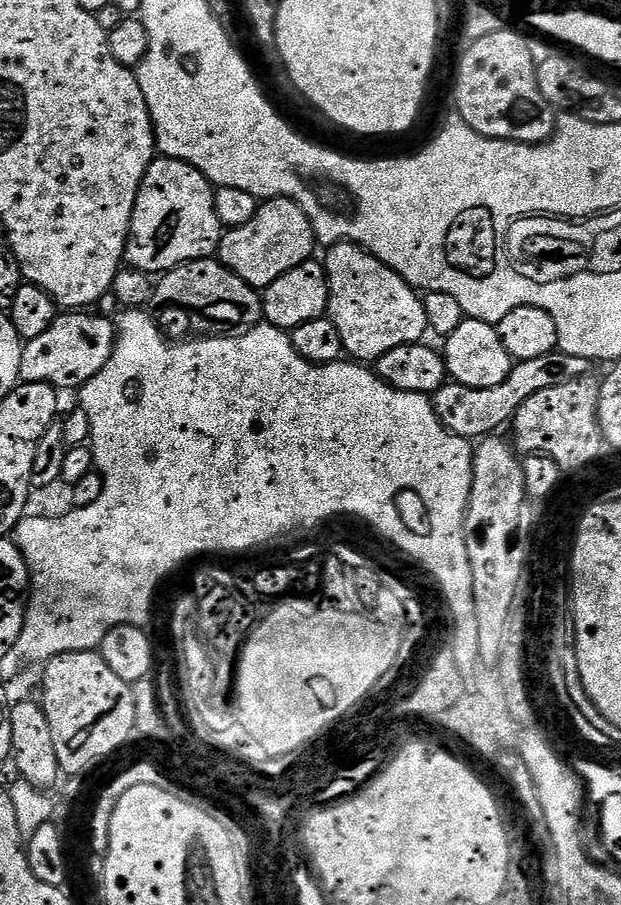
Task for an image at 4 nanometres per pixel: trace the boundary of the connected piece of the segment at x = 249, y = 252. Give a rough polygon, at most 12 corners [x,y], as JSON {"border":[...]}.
{"border":[[263,201],[221,235],[218,259],[263,290],[313,259],[308,215]]}

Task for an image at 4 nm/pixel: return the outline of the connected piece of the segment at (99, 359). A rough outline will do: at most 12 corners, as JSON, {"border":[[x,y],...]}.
{"border":[[84,310],[27,341],[21,381],[80,376],[110,358],[116,326]]}

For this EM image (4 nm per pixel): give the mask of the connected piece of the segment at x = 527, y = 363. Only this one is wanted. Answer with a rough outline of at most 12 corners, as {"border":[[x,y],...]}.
{"border":[[557,350],[515,361],[506,382],[446,382],[430,399],[446,430],[476,442],[550,386],[587,376]]}

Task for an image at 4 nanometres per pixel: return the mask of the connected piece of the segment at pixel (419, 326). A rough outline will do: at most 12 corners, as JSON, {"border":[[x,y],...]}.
{"border":[[359,244],[323,257],[328,319],[375,362],[429,331],[421,293]]}

